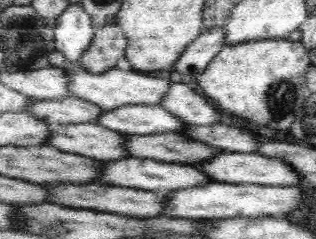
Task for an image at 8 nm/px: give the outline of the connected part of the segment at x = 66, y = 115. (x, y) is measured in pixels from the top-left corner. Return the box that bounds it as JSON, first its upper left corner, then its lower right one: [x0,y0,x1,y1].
[27,96,103,125]

